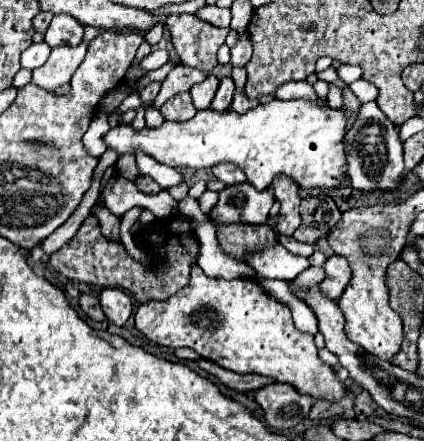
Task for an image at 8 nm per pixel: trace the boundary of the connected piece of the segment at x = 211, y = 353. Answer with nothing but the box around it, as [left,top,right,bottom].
[135,265,347,403]

